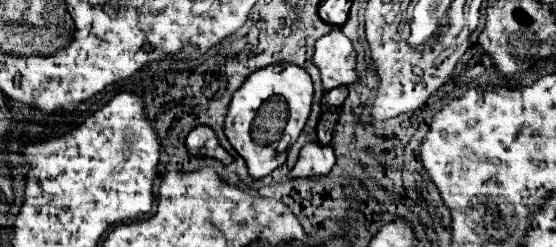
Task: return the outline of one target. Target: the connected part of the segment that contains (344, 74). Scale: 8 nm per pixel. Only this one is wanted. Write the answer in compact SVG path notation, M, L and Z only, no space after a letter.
M338 28L316 40L312 60L320 70L324 90L350 86L358 80L358 74L354 70L356 52L352 48L352 42Z

